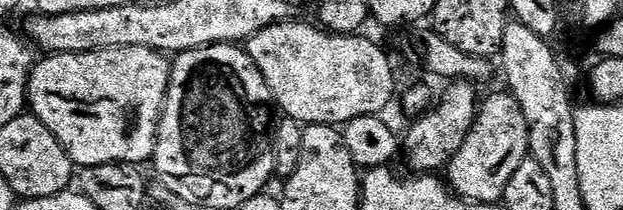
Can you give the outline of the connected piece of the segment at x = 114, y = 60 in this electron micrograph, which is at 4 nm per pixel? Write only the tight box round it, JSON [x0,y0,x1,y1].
[28,47,171,168]

